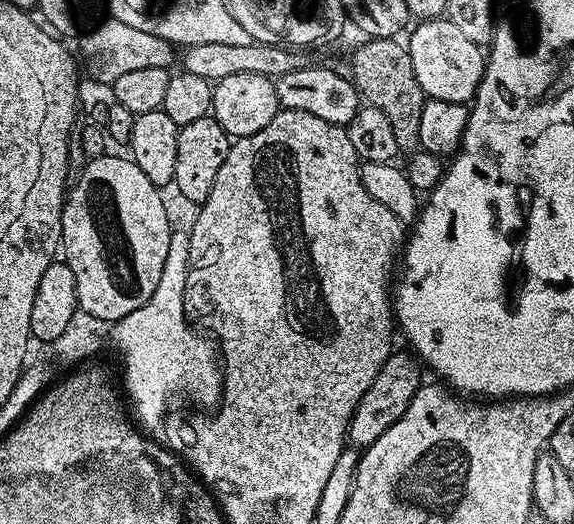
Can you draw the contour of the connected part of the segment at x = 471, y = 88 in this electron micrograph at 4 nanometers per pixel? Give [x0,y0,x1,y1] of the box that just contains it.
[406,17,486,104]

